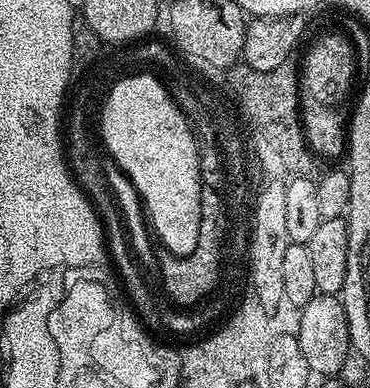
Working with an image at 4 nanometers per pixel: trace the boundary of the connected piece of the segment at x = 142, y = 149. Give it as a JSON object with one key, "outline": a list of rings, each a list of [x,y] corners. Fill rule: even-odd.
{"outline":[[[139,78],[122,82],[118,90],[112,91],[110,106],[104,108],[103,142],[110,145],[113,154],[118,154],[122,173],[138,191],[153,237],[162,241],[161,249],[184,257],[196,248],[200,238],[201,170],[194,166],[194,146],[190,145],[190,134],[186,126],[182,126],[184,119],[179,115],[180,110],[174,110],[174,106],[166,102],[166,93],[158,90],[158,85],[149,83],[149,80],[150,78]]]}

